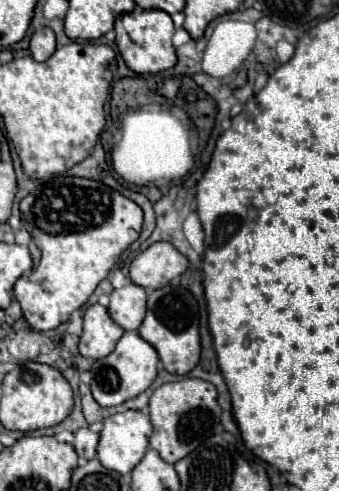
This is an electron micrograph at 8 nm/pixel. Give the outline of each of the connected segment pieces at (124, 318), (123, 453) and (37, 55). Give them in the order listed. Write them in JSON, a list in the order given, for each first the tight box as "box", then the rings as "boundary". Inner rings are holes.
[{"box":[108,284,146,330],"boundary":[[[126,284],[110,294],[108,312],[124,330],[138,330],[146,314],[146,290],[138,284]]]},{"box":[98,410,152,474],"boundary":[[[126,410],[126,412],[114,414],[104,420],[104,430],[100,432],[100,444],[98,444],[98,460],[108,470],[128,474],[146,454],[150,434],[152,434],[152,422],[150,422],[150,416],[146,416],[144,412]]]},{"box":[30,28,56,62],"boundary":[[[40,28],[34,32],[32,40],[30,40],[30,52],[32,52],[32,58],[36,62],[44,62],[48,60],[56,50],[56,36],[54,36],[54,30],[50,28]]]}]

